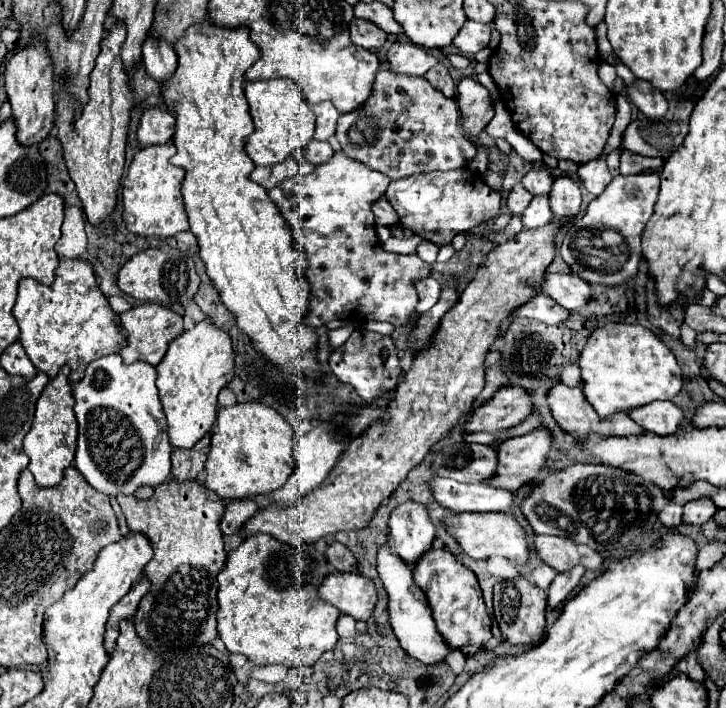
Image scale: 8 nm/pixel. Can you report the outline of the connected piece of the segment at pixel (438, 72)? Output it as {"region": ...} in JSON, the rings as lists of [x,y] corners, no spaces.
{"region":[[[440,62],[440,64],[436,64],[432,70],[428,70],[428,82],[432,82],[432,86],[436,86],[436,90],[440,90],[444,96],[448,96],[448,98],[452,98],[454,96],[454,80],[450,78],[450,72],[448,72],[448,68]]]}

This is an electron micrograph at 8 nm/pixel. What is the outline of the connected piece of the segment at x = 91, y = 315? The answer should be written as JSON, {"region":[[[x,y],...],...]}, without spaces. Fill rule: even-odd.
{"region":[[[62,256],[56,268],[56,280],[50,286],[22,278],[14,318],[20,326],[20,342],[32,364],[50,378],[56,378],[62,366],[70,366],[72,372],[68,378],[72,384],[84,378],[84,370],[92,360],[116,354],[126,342],[118,314],[112,312],[100,286],[94,282],[92,264],[86,260]]]}

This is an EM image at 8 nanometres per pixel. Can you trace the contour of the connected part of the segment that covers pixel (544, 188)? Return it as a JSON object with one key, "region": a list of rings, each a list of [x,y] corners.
{"region":[[[534,166],[524,178],[522,178],[522,184],[530,190],[530,194],[550,194],[550,188],[552,188],[552,182],[554,182],[554,176],[552,172],[546,168],[546,166]]]}

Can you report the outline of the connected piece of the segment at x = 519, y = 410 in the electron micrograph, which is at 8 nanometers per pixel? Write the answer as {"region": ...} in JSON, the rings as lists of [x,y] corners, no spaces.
{"region":[[[506,386],[470,414],[464,432],[496,432],[502,428],[512,428],[526,420],[532,410],[532,394],[526,388]]]}

